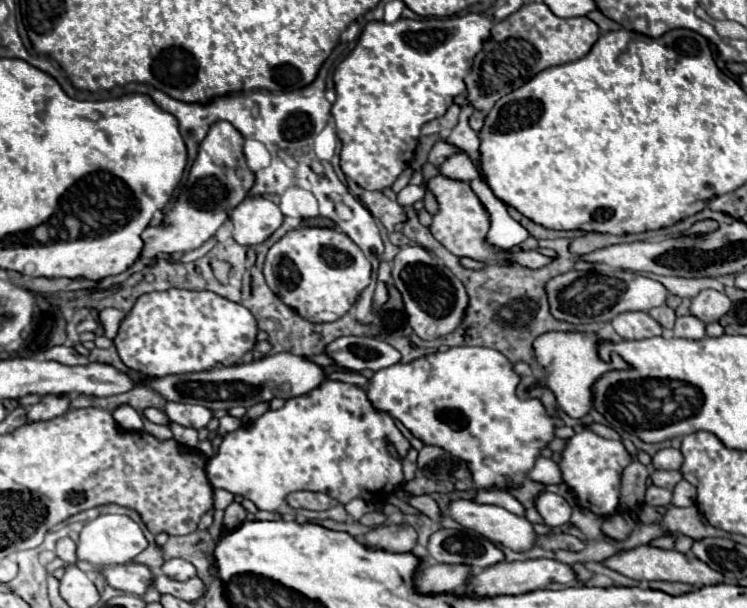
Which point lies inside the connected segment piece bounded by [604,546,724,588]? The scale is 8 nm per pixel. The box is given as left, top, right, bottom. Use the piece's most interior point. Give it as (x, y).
(643, 563)

